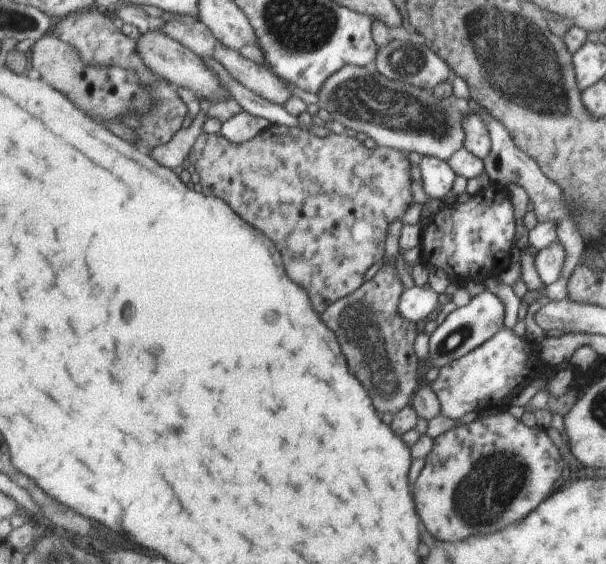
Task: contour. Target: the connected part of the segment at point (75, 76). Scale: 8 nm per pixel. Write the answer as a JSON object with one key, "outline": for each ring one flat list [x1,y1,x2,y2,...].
{"outline":[[47,33,46,36,38,39,30,51,31,69,38,71,38,79,61,91,81,111,90,114,100,124,106,125,110,121,120,122,122,116,136,115,140,118,143,115,151,115,153,111,159,109,157,99,153,103,149,83,143,85,141,77,135,71,105,63,89,66,82,61,82,55,77,48,55,37,53,33]]}

